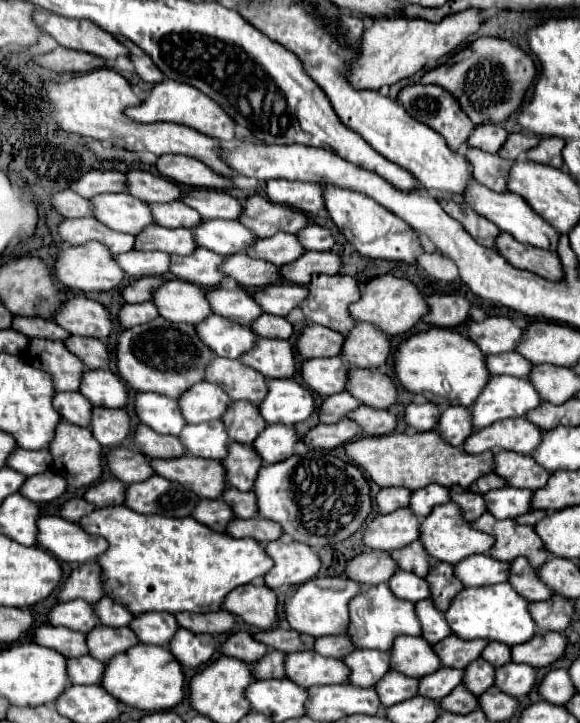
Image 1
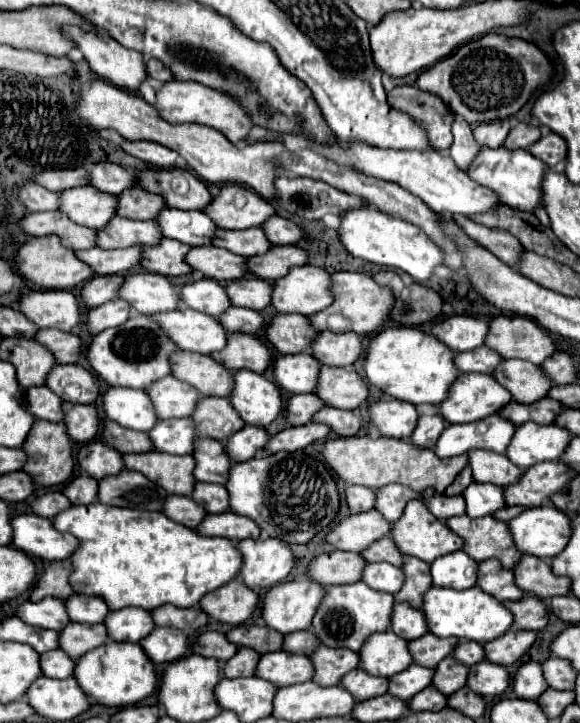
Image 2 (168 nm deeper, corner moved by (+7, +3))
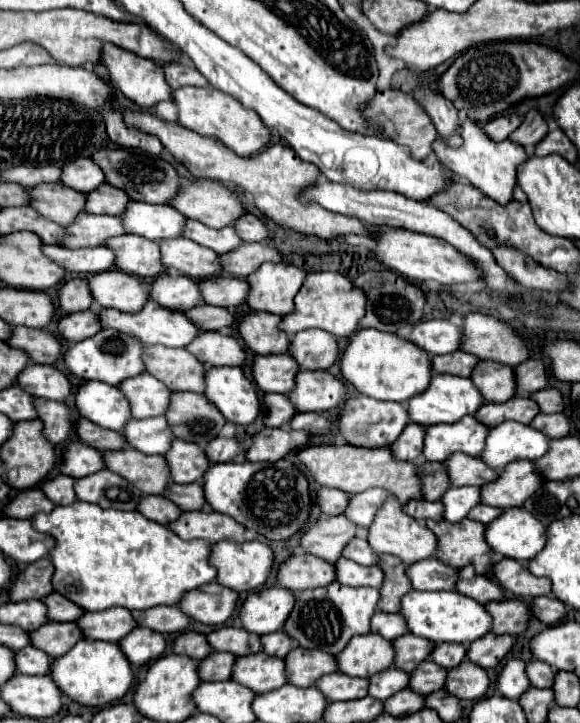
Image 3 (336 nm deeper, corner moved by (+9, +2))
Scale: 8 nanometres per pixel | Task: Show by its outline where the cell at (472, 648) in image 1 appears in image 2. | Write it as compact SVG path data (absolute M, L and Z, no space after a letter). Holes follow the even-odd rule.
M427 632L425 636L411 640L409 650L413 654L413 662L425 668L435 668L443 658L453 654L453 648L459 644L457 638L435 638L435 634Z

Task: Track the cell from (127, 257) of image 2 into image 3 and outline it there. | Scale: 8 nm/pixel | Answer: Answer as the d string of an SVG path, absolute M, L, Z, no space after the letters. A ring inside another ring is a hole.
M41 247L47 259L61 263L69 273L99 273L115 267L115 255L107 247L83 247L83 249L65 249L65 247Z

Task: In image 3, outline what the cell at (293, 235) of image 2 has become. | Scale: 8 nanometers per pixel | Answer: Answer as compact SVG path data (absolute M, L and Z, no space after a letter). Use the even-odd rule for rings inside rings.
M245 213L241 215L241 219L237 219L237 223L233 223L237 235L241 235L243 241L253 243L253 241L265 241L269 237L269 231L265 227L263 221L259 221L255 215Z

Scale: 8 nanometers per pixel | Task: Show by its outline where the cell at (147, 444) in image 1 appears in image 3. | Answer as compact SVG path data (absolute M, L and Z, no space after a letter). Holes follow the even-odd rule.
M83 417L75 425L75 433L77 433L79 441L83 441L89 447L95 447L101 453L125 447L125 437L121 433L103 429L103 427L99 427L99 425L83 419Z

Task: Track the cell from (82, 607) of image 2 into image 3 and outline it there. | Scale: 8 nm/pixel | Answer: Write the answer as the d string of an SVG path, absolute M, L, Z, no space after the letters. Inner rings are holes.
M53 591L47 595L47 615L49 621L75 621L83 615L83 609Z

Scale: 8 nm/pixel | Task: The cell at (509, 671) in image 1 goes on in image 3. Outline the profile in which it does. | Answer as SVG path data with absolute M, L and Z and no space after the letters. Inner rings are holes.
M463 659L457 667L447 671L445 691L455 695L457 699L477 701L487 693L489 677L487 671L479 665L473 665L469 659Z

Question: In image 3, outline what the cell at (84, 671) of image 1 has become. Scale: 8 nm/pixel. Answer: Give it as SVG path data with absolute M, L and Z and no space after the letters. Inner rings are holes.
M29 645L23 647L21 651L15 651L15 663L17 663L17 671L23 675L47 675L51 657Z

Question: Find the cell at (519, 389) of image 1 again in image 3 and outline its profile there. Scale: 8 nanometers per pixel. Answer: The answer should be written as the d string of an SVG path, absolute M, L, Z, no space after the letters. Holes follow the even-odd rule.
M433 375L429 387L423 393L419 393L407 401L407 411L409 411L411 423L429 427L429 425L437 425L437 423L455 423L463 415L473 415L483 403L485 401L483 401L481 393L477 391L477 387L473 387L471 379L461 379L455 375Z

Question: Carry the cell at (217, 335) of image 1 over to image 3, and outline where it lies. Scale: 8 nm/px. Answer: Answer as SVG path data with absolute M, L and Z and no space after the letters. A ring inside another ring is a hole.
M149 301L145 303L145 309L137 311L137 313L123 313L117 309L99 309L99 323L103 329L117 329L125 335L133 335L135 339L139 339L145 345L165 345L165 347L187 347L195 335L199 333L199 329L181 313L181 311L169 311L165 307L159 307L157 303Z

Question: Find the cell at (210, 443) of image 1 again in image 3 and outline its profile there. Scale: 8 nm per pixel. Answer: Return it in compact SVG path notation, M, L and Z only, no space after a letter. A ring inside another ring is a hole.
M163 417L129 419L121 435L133 449L145 455L163 455L169 451L173 441L173 433Z

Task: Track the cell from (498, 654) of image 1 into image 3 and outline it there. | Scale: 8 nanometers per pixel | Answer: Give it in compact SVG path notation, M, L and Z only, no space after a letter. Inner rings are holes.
M439 643L439 645L433 647L429 659L433 663L437 663L439 667L443 667L443 669L451 669L451 667L457 667L463 661L465 653L467 653L465 645L459 645L459 643Z

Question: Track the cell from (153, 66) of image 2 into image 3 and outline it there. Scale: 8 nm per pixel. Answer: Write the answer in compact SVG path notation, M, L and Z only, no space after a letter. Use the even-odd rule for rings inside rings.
M167 63L163 65L165 69L165 79L173 89L179 89L183 85L207 85L207 79L189 65L181 65L181 63Z

